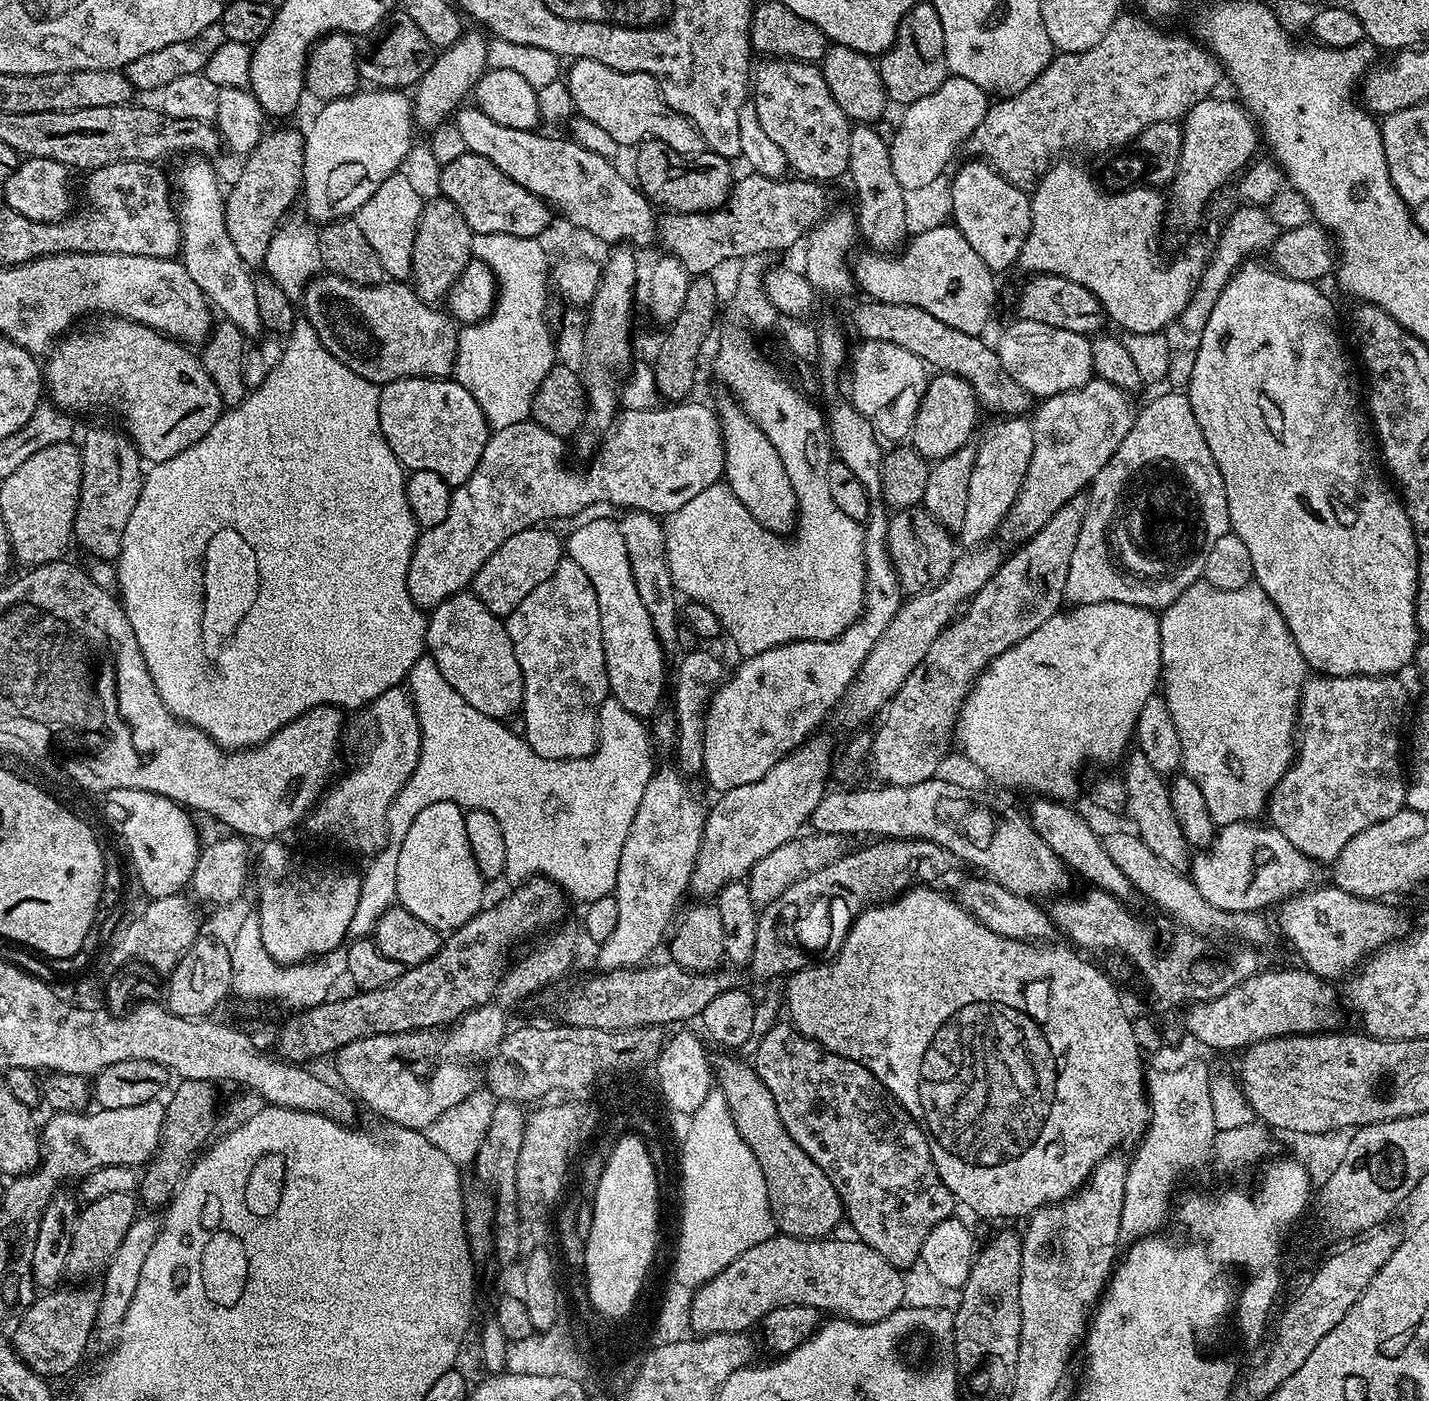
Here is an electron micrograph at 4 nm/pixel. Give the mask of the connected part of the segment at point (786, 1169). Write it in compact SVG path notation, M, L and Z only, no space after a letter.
M724 1054L720 1061L715 1061L714 1080L718 1091L726 1098L726 1106L732 1112L734 1126L738 1126L738 1134L742 1134L742 1142L746 1142L754 1158L758 1158L762 1178L766 1178L766 1194L776 1232L803 1240L831 1237L840 1220L842 1224L845 1219L838 1190L834 1190L830 1178L826 1178L810 1154L806 1154L806 1150L802 1150L802 1146L784 1131L782 1118L778 1118L774 1098L770 1098L770 1090L766 1090L762 1076L732 1056L735 1055Z

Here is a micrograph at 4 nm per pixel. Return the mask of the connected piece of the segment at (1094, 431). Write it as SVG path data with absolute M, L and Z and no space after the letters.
M1093 378L1080 388L1066 390L1062 394L1054 394L1039 401L1034 418L1031 417L1034 449L1031 450L1030 462L1024 474L1023 482L1016 495L1010 511L1001 524L1001 535L1015 542L1025 542L1038 532L1054 513L1072 496L1083 493L1092 483L1102 466L1109 462L1122 440L1129 434L1132 423L1137 416L1137 409L1132 408L1132 400L1127 391L1110 382Z

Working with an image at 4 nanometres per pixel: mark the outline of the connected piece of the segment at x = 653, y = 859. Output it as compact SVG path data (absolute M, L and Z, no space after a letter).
M669 766L661 772L660 769L653 771L646 786L646 794L642 794L642 802L638 802L638 814L634 814L630 834L626 834L626 842L622 846L622 858L618 858L618 878L614 893L618 904L618 923L610 938L599 945L600 953L596 956L601 969L635 968L643 965L647 961L644 959L659 946L660 939L662 944L677 915L676 903L683 898L684 891L689 891L704 833L706 804L692 793L692 788L687 783L691 784L675 767Z

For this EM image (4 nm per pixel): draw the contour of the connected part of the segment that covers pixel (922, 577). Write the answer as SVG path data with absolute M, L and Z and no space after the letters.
M923 506L901 508L893 511L888 521L888 553L901 589L915 594L928 592L948 577L958 555L958 544L953 533L940 525Z

